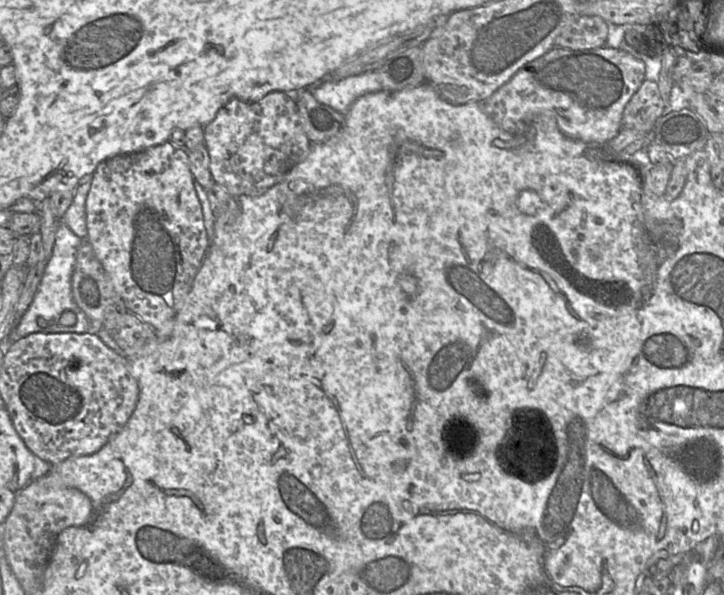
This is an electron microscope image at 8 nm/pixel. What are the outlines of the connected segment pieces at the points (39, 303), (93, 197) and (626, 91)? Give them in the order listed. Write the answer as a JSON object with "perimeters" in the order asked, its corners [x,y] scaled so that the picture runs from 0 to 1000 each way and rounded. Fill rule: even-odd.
{"perimeters":[[[[81,375],[76,393],[76,407],[72,427],[65,439],[58,469],[48,492],[44,509],[36,521],[14,565],[18,573],[29,570],[43,560],[130,560],[155,588],[167,593],[166,585],[152,561],[141,553],[140,543],[127,541],[123,553],[123,534],[117,524],[105,511],[99,494],[99,459],[105,439],[105,425],[115,402],[104,395],[88,375]],[[97,521],[104,526],[105,541],[98,548],[88,548],[83,543],[87,524]]],[[[229,237],[189,257],[141,271],[128,291],[117,356],[119,402],[177,523],[209,546],[220,570],[231,568],[287,424],[287,395],[257,250]]],[[[837,76],[812,84],[790,84],[785,81],[775,81],[765,77],[761,84],[754,87],[744,97],[731,104],[718,118],[715,118],[706,133],[685,151],[677,163],[674,163],[664,178],[673,193],[691,213],[693,218],[702,224],[714,224],[727,215],[728,210],[743,193],[762,193],[767,198],[768,208],[772,218],[793,234],[798,234],[808,240],[827,240],[837,242],[845,232],[848,232],[859,215],[859,195],[860,187],[872,163],[883,150],[888,136],[891,134],[891,108],[885,101],[887,91],[891,89],[867,89],[865,86],[840,79]]]]}

